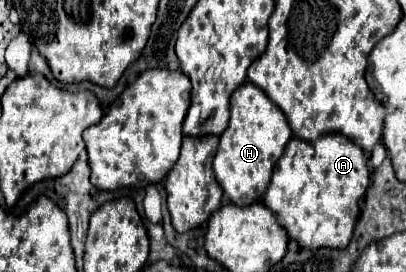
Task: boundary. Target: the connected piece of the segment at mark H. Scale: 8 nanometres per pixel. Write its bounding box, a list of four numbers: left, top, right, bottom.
[214,82,292,206]

